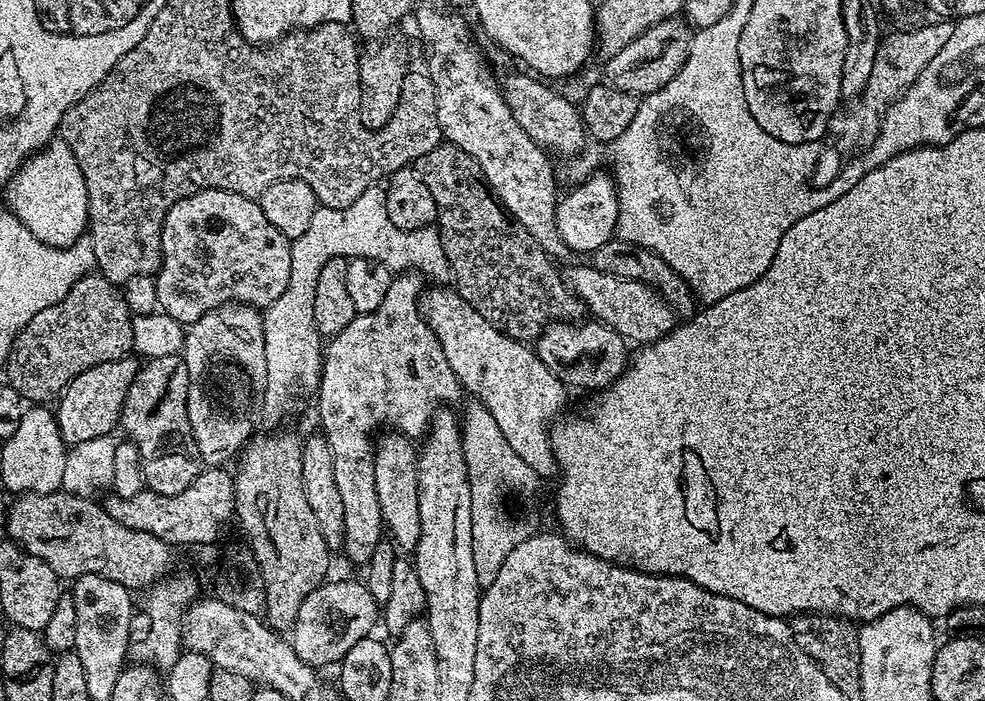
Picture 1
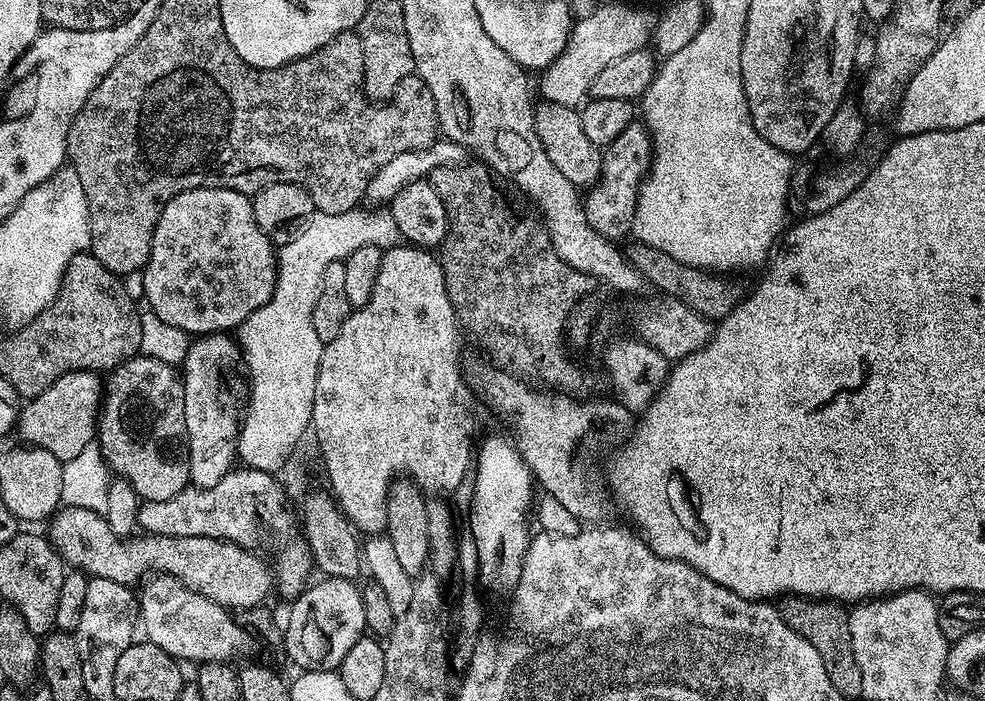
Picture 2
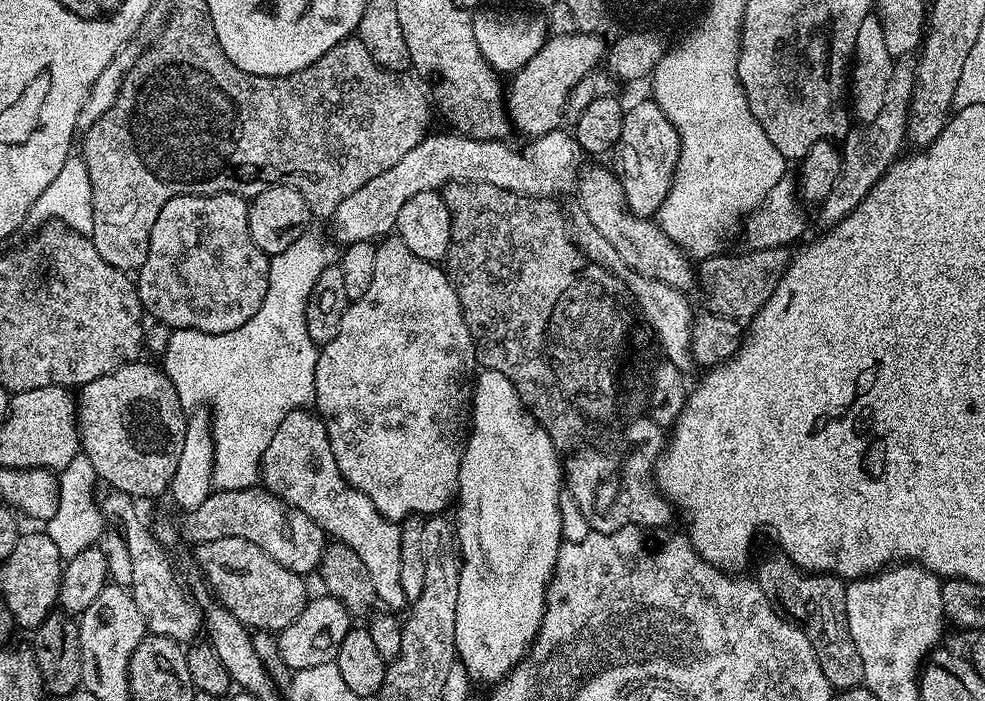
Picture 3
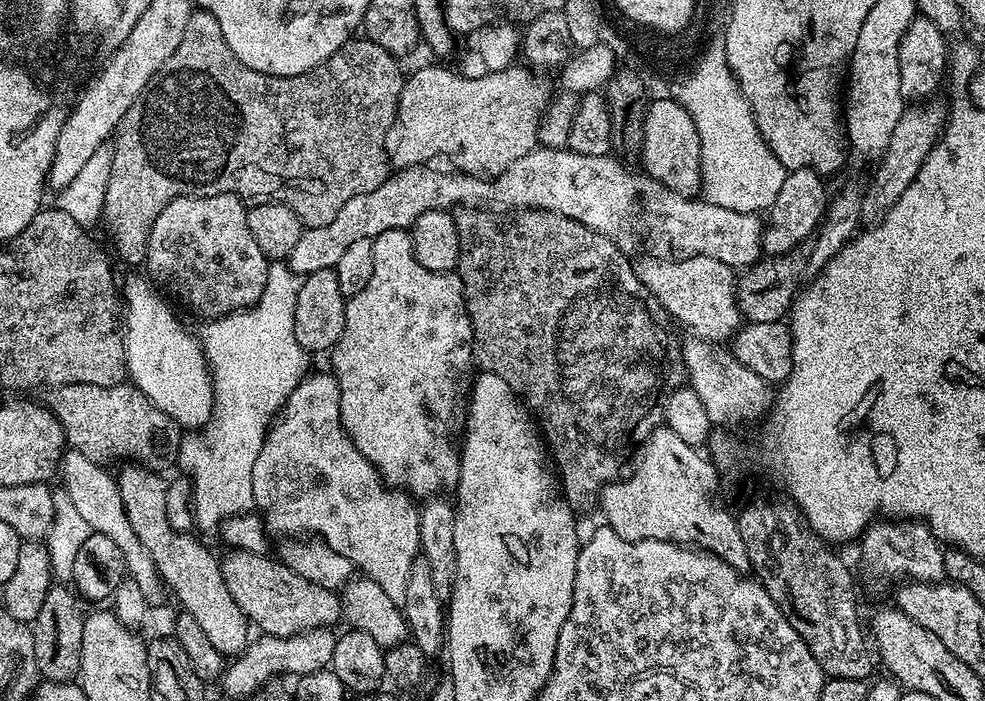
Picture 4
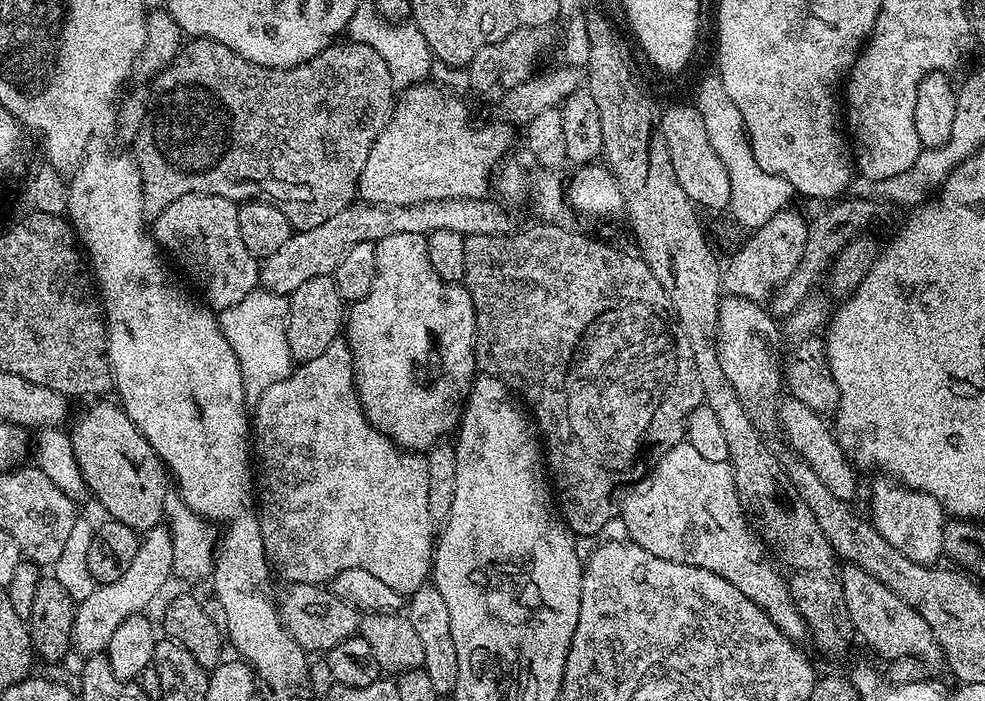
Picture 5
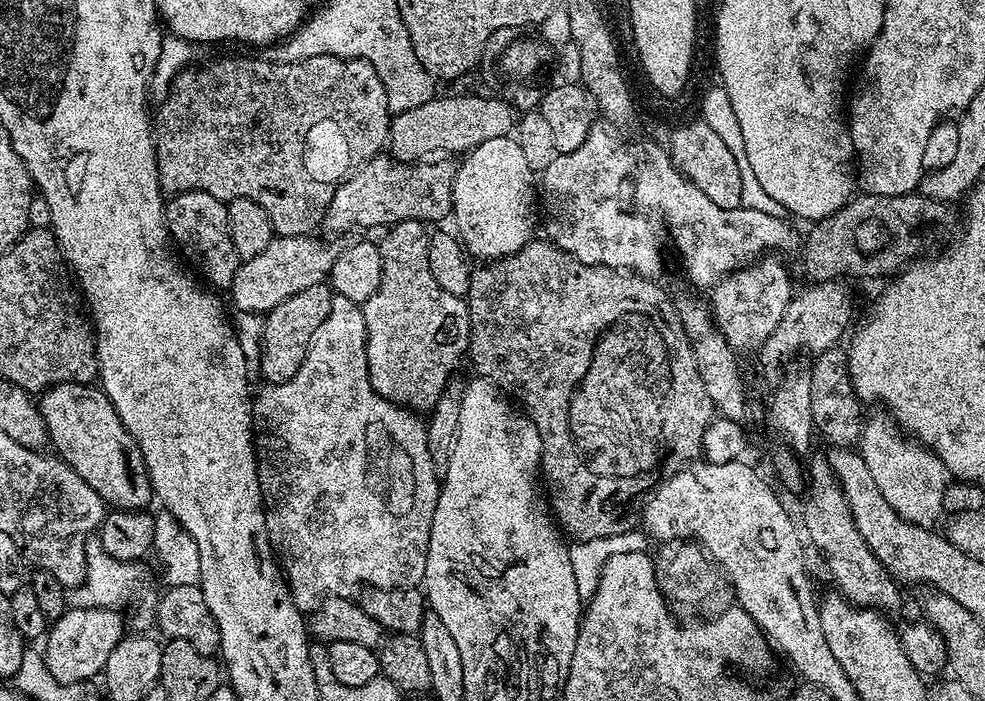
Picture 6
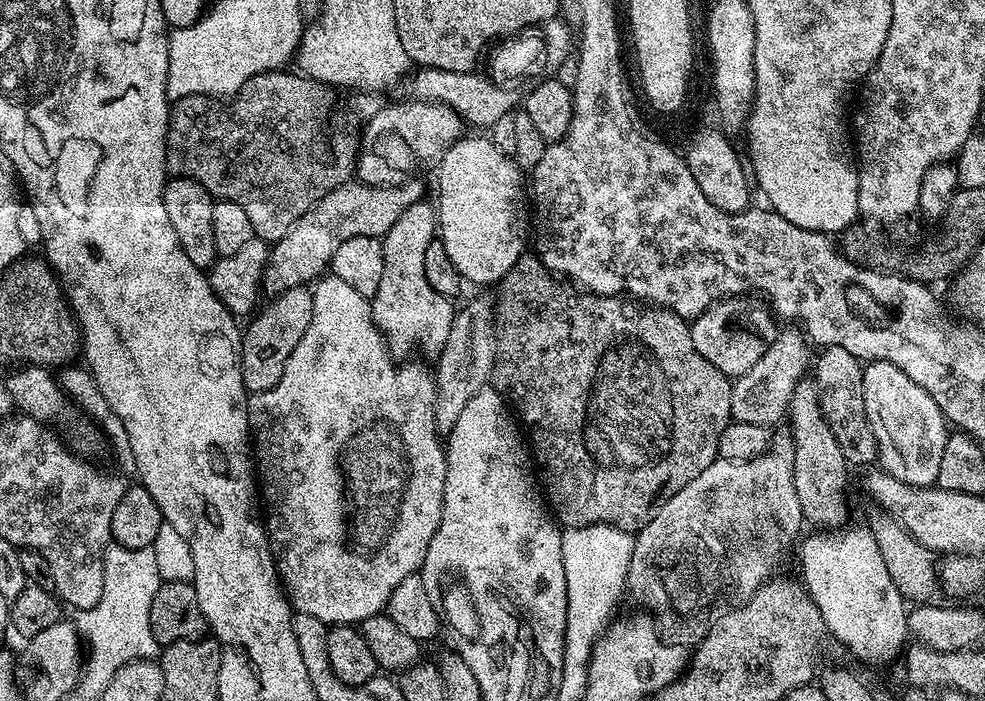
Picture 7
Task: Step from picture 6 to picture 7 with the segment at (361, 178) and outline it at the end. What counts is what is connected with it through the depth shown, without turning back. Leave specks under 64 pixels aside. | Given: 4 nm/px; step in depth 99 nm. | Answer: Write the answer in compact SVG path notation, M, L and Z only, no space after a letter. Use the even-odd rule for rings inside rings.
M413 178L407 184L379 188L373 184L349 182L328 192L281 240L271 245L268 265L264 268L262 288L269 297L291 288L311 285L331 265L334 250L348 238L383 237L398 222L402 210L425 199L423 179Z

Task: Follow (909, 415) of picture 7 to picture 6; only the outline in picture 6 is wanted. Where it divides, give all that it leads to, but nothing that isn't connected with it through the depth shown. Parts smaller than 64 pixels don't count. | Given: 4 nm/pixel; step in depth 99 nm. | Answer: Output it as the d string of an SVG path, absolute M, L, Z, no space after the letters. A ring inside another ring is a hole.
M872 416L869 420L867 417L863 421L859 454L866 458L866 466L878 490L882 490L882 498L890 502L896 513L906 522L931 529L935 525L932 523L944 512L944 489L950 480L948 467L940 456L902 434L891 419L881 416Z

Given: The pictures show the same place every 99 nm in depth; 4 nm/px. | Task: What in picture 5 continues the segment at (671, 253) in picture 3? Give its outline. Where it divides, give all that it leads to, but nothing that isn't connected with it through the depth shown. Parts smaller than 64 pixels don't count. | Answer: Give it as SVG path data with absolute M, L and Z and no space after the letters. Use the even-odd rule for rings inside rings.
M725 295L721 299L720 314L716 318L716 352L720 355L722 362L722 374L726 374L730 386L734 386L734 390L740 396L750 422L754 422L754 426L761 434L768 434L768 431L772 427L775 429L778 424L778 400L776 404L776 398L780 394L780 388L782 392L782 368L778 360L776 364L775 358L772 357L772 344L768 341L776 332L777 321L765 309L764 313L760 308L763 307L755 300Z

